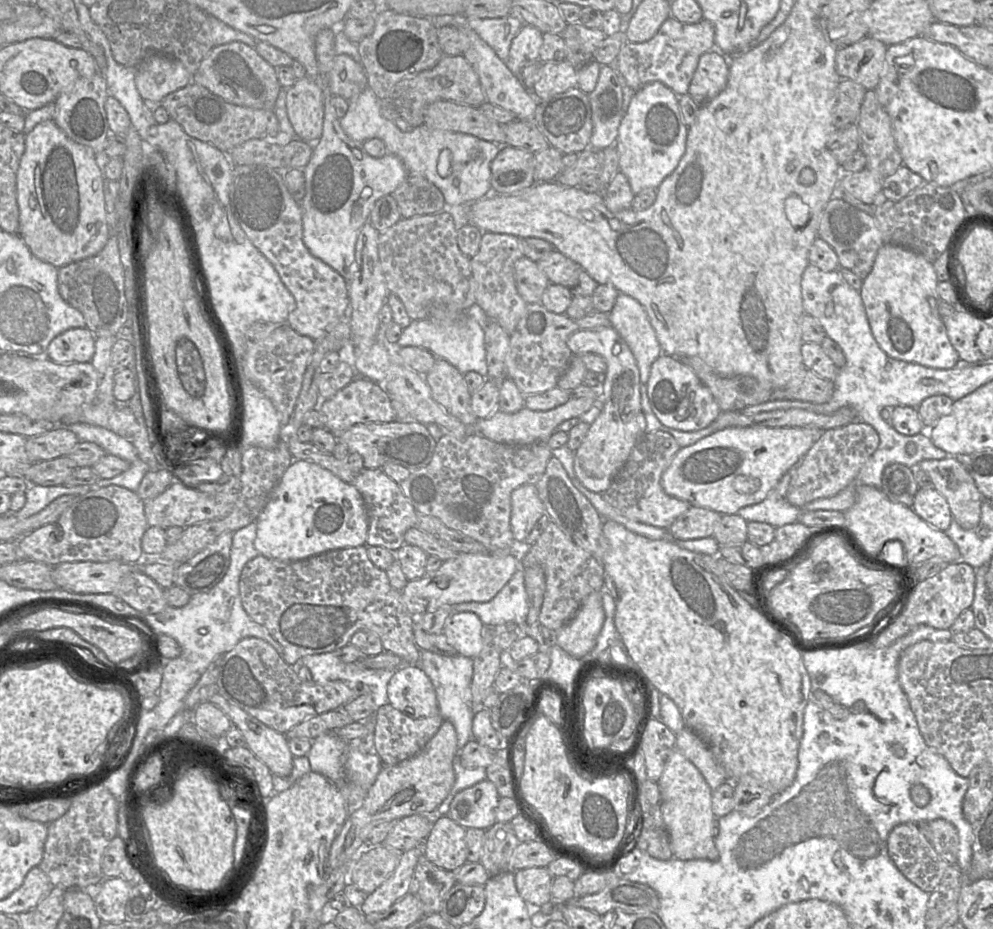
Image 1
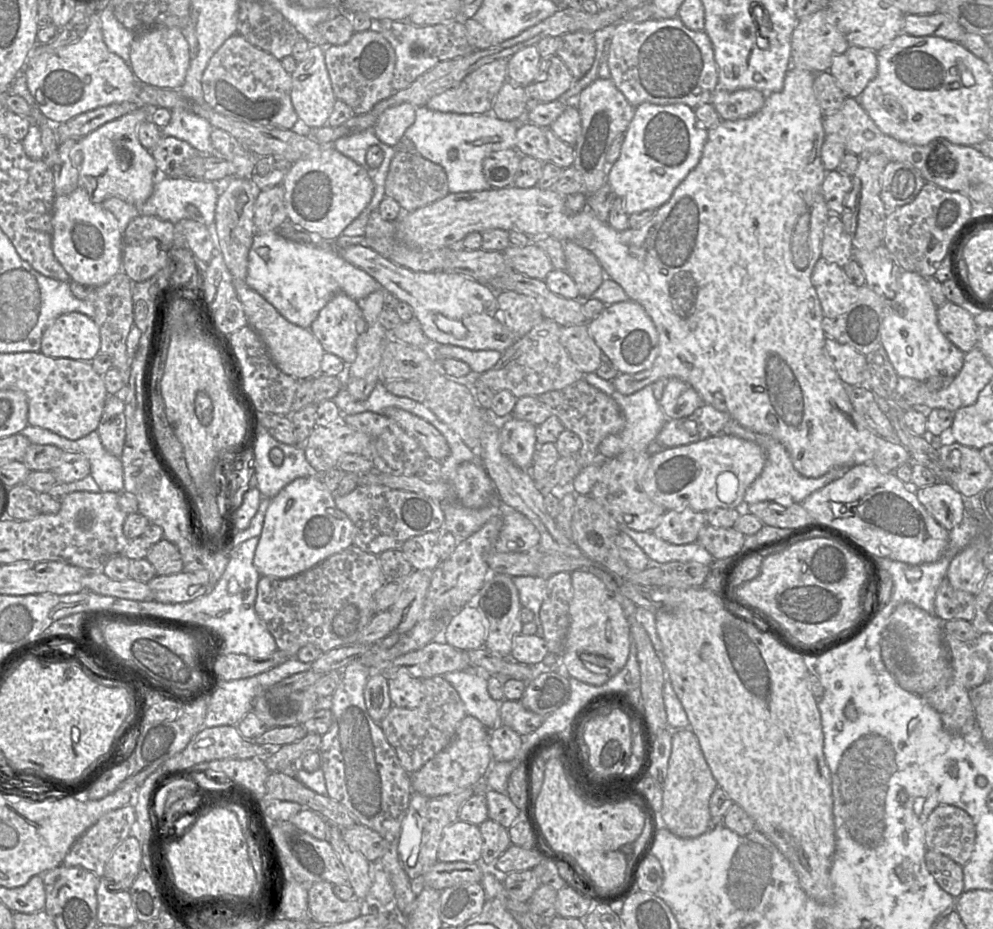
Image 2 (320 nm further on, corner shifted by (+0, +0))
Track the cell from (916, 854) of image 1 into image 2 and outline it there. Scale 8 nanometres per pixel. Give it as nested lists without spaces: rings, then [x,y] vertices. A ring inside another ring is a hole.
[[[931,849],[925,853],[925,863],[930,874],[945,892],[956,899],[964,892],[962,866]]]

